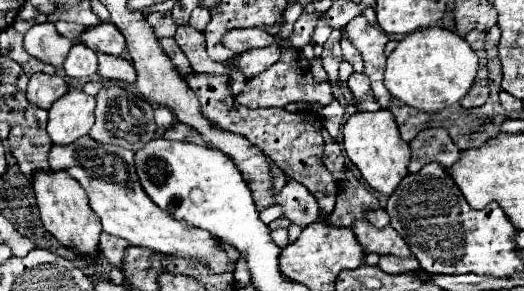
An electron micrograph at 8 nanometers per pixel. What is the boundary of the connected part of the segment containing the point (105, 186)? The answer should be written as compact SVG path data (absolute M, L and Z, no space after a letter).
M82 136L72 144L52 144L48 154L50 170L60 172L66 170L88 194L90 208L102 220L104 232L120 236L128 240L132 246L150 248L162 254L178 256L178 258L198 258L208 262L212 272L224 272L230 268L228 256L224 250L218 248L212 234L200 230L192 224L180 222L172 218L168 212L158 208L148 194L142 190L136 168L134 168L134 152L114 146L114 144L100 144L90 136Z

